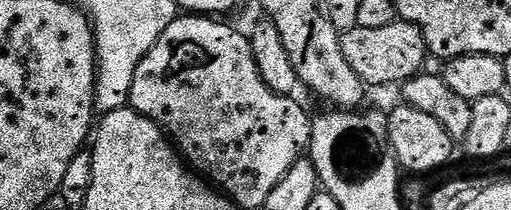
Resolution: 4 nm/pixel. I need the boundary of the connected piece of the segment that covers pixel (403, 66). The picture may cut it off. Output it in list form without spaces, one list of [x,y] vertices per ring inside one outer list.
[[[396,20],[389,28],[361,28],[348,30],[342,35],[343,52],[349,68],[368,87],[402,84],[424,69],[423,61],[429,58],[427,41],[412,22]]]

